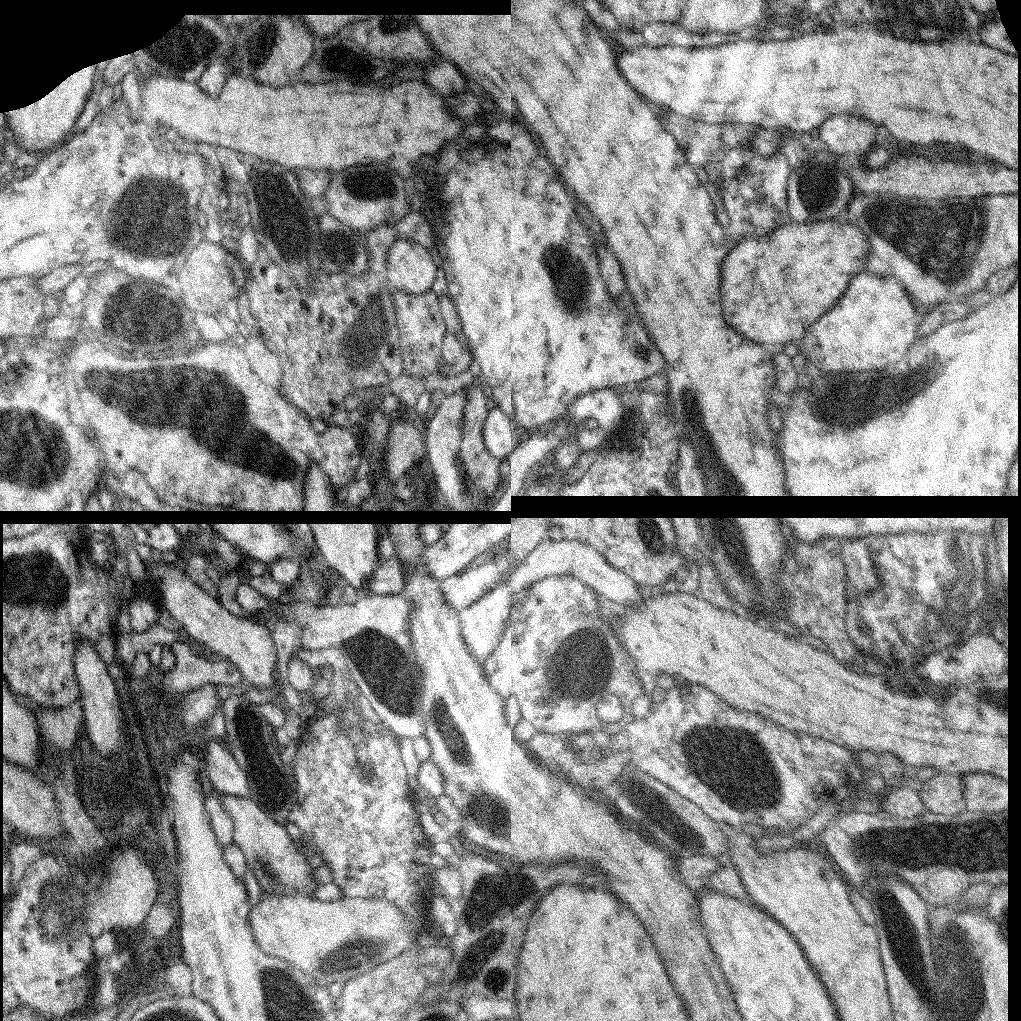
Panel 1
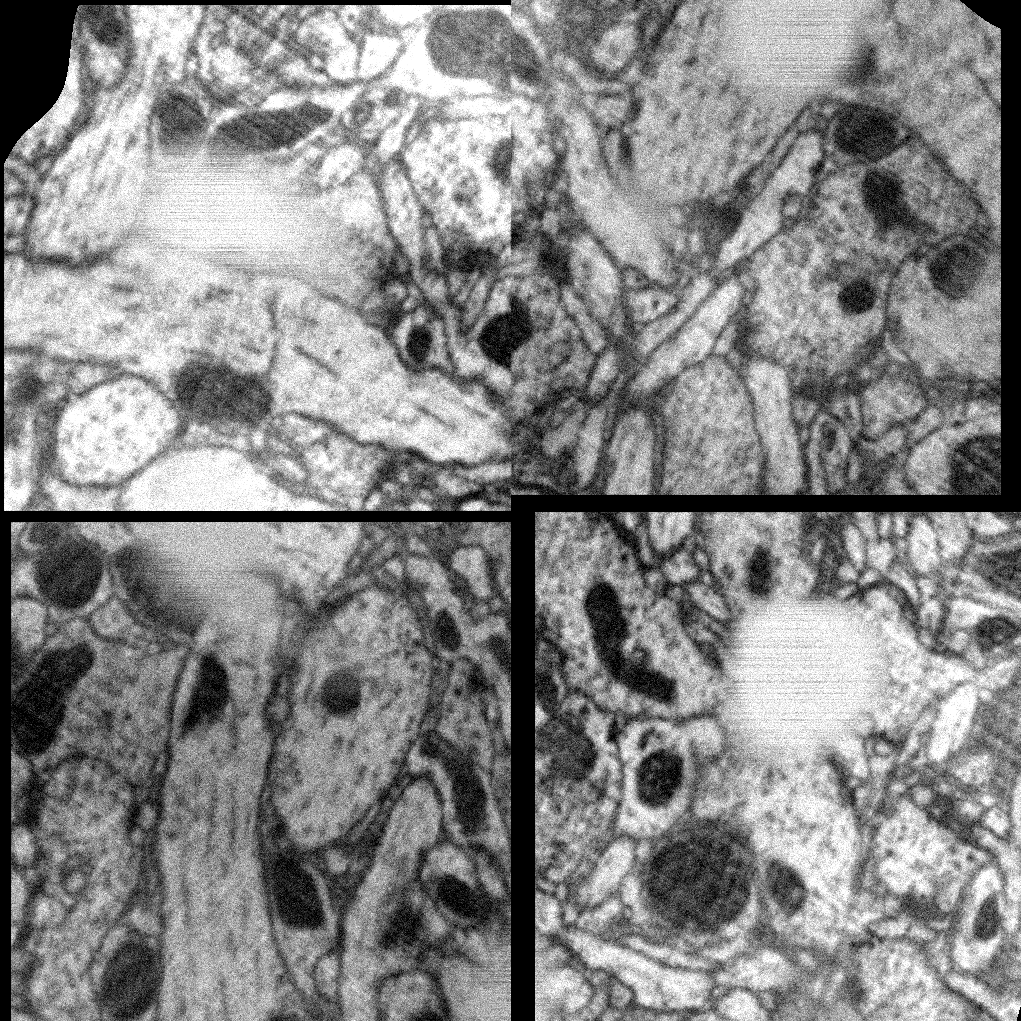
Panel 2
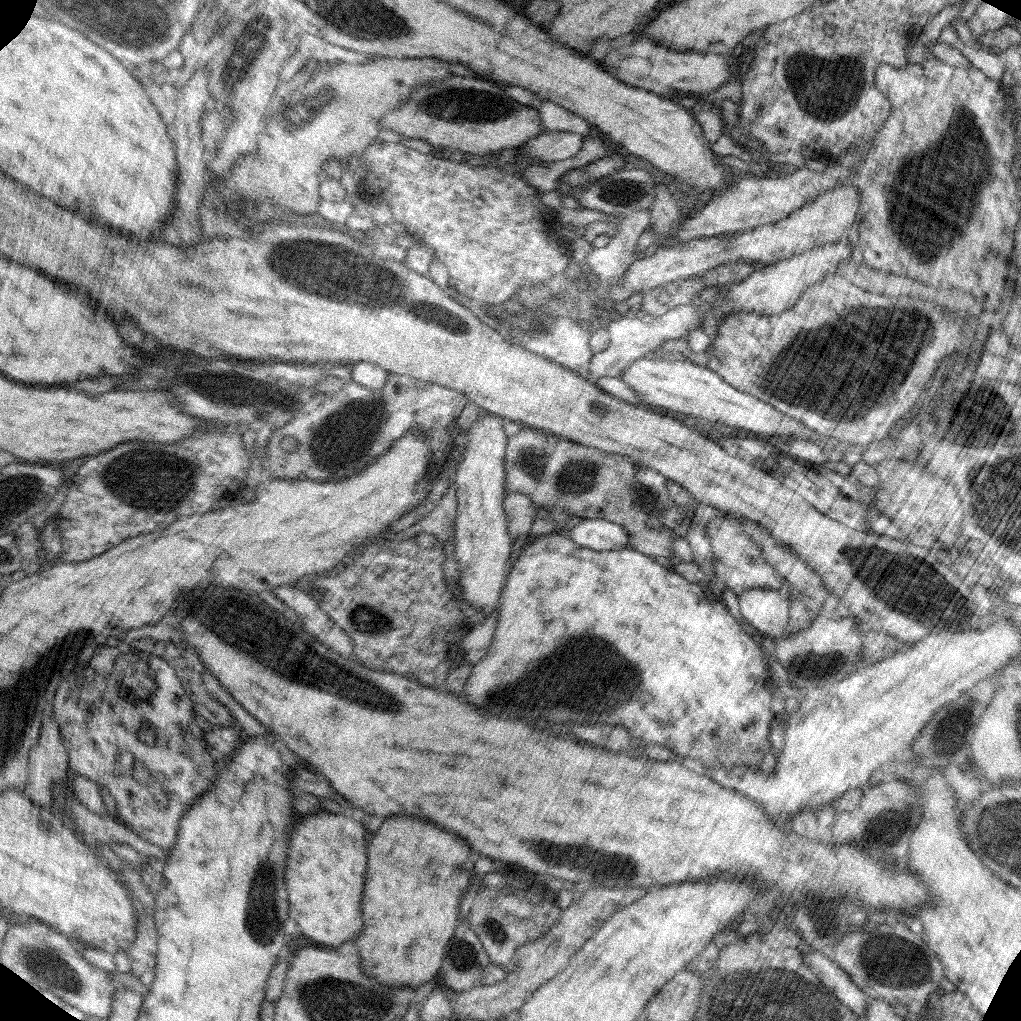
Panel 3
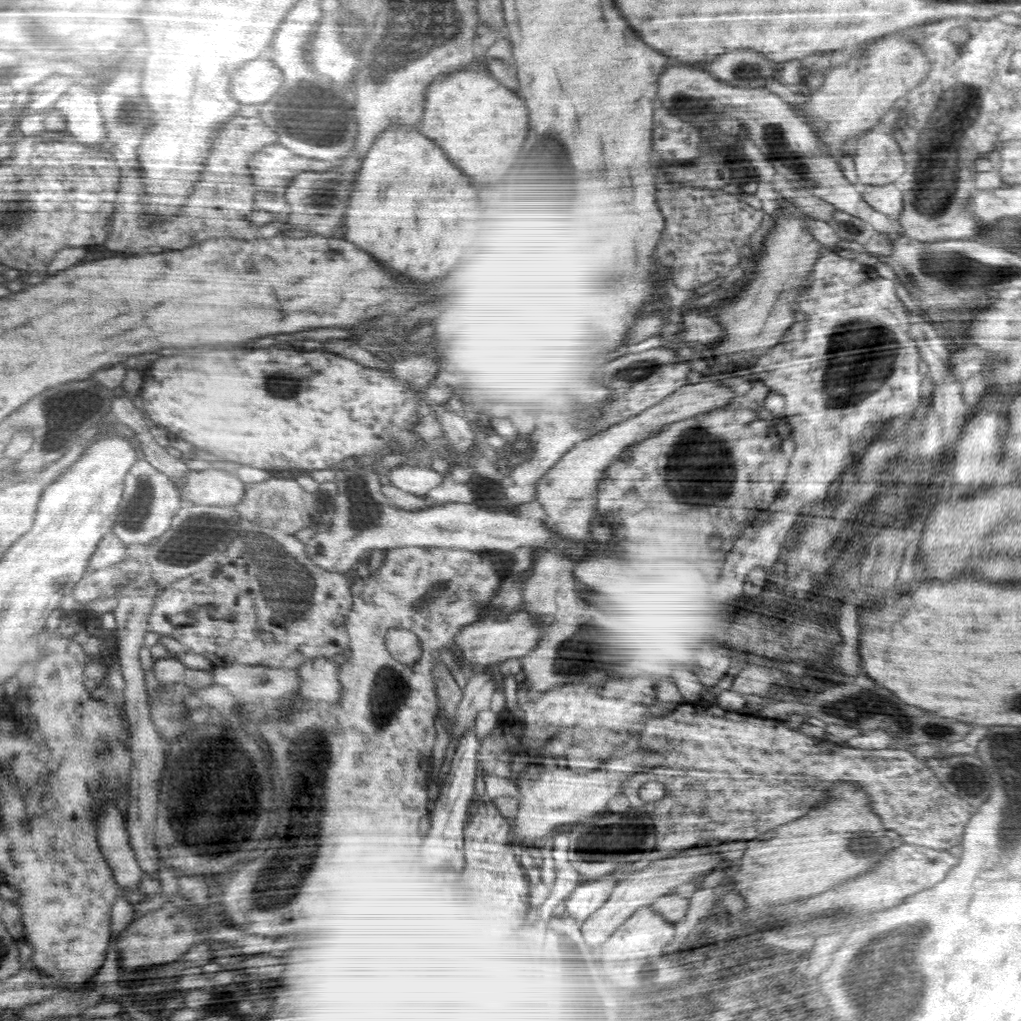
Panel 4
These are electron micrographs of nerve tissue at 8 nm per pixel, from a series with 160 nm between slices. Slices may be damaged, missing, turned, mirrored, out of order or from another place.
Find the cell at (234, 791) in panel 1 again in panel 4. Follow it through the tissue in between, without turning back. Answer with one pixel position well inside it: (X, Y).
(587, 898)

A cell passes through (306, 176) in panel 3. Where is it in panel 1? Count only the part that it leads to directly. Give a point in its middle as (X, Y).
(343, 940)

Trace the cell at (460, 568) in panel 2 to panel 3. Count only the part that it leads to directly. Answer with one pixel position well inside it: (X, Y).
(600, 534)

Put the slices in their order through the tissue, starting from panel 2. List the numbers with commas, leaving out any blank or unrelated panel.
2, 4, 1, 3

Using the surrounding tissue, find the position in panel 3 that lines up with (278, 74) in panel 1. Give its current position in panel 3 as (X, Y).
(987, 692)

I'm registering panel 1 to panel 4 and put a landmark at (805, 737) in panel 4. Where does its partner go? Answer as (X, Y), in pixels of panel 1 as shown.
(437, 878)

